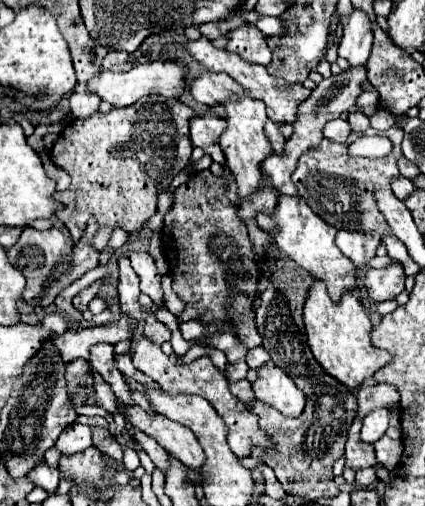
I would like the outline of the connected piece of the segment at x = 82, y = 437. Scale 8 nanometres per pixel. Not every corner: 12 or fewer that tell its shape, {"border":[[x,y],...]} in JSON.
{"border":[[68,425],[56,441],[60,455],[82,453],[92,445],[92,427]]}

